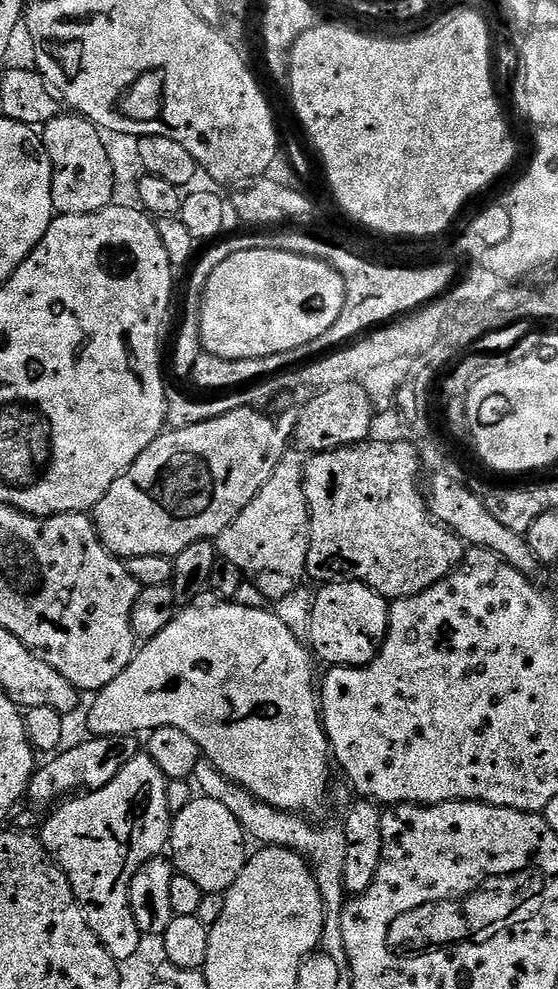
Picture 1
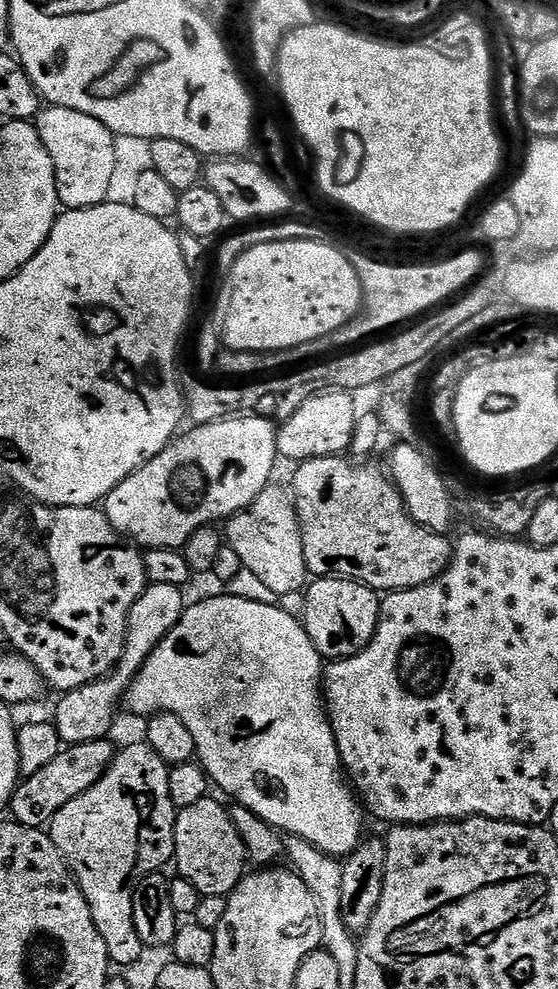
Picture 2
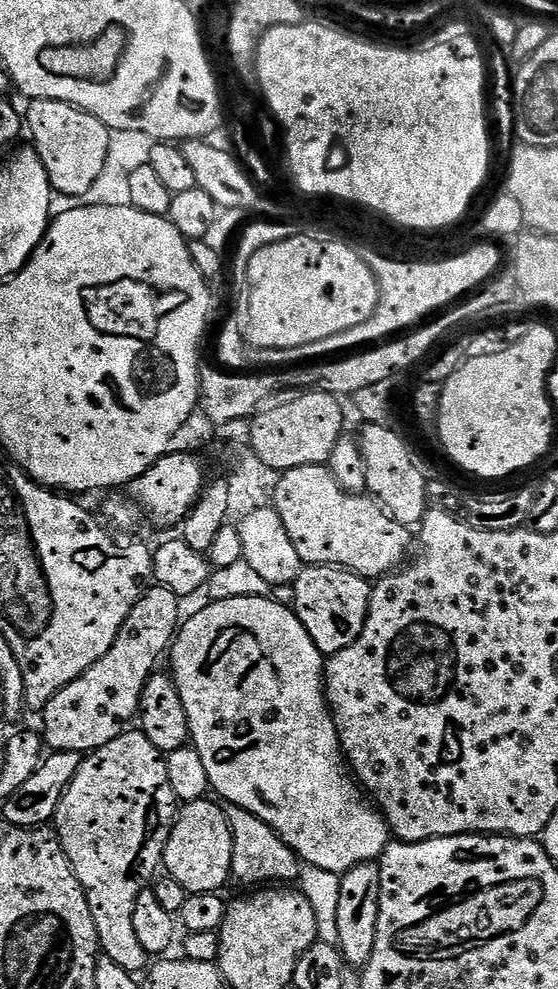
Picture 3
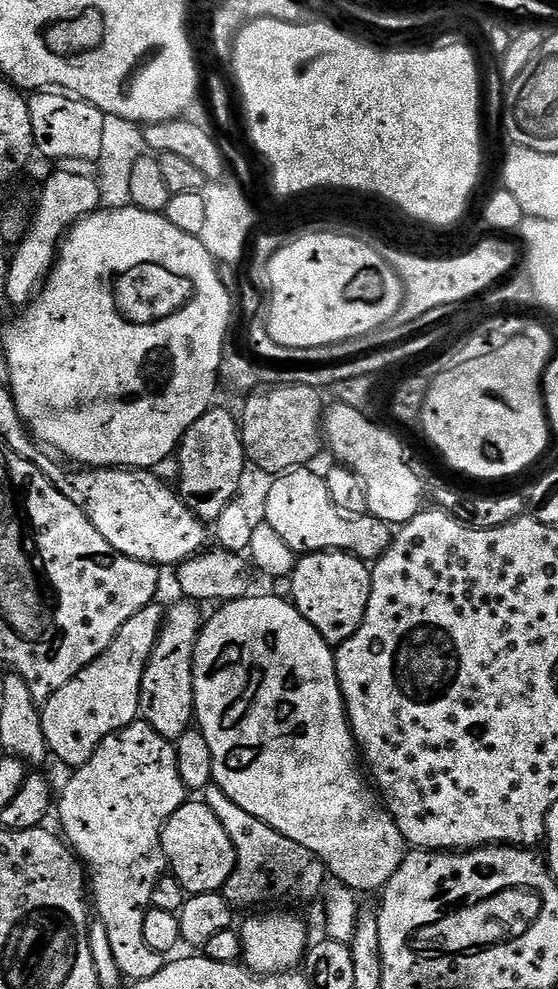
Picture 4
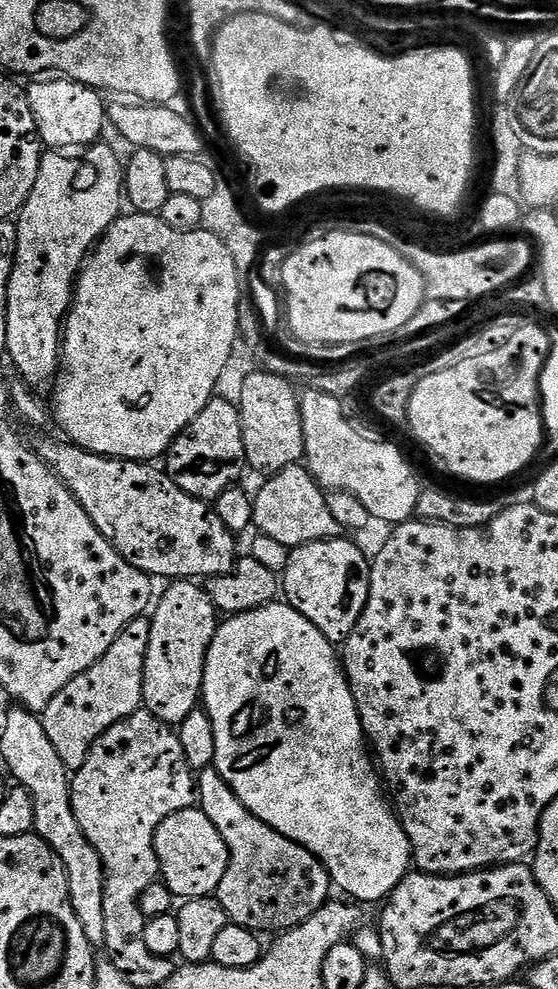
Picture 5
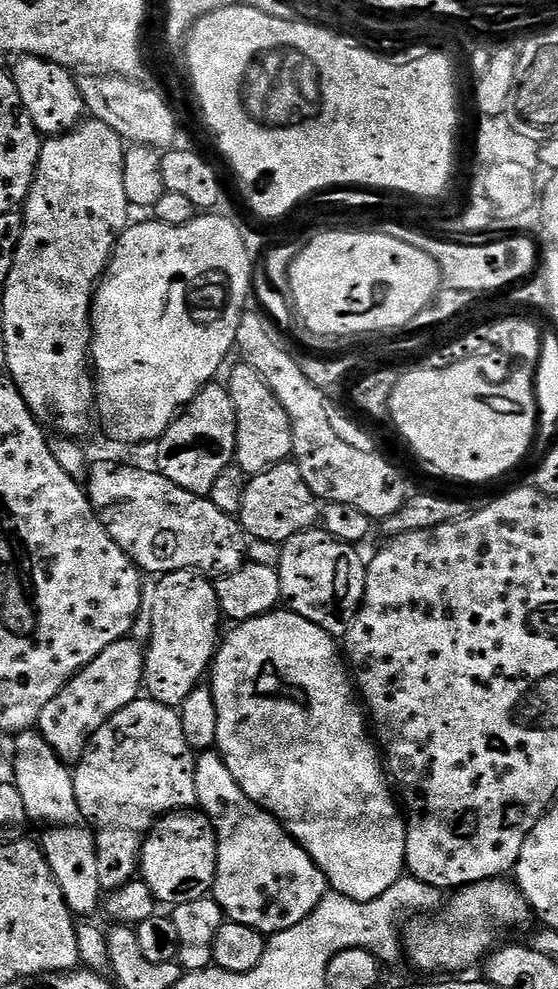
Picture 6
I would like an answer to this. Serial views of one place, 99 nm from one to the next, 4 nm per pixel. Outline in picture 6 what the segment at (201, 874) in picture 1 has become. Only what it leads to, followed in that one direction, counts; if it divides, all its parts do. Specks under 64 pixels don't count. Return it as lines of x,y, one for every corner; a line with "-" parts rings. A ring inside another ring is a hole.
181,810
161,816
151,825
142,844
139,871
161,905
198,902
211,893
216,881
220,845
207,816
196,810

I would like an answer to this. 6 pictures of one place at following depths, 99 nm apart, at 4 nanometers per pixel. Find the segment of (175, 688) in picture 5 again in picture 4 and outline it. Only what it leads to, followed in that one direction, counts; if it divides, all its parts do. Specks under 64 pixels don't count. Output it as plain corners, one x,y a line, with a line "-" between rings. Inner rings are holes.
180,602
164,613
164,625
158,634
158,642
148,659
142,674
140,687
140,716
162,738
175,741
190,731
194,724
196,703
192,681
192,650
202,627
202,615
195,603

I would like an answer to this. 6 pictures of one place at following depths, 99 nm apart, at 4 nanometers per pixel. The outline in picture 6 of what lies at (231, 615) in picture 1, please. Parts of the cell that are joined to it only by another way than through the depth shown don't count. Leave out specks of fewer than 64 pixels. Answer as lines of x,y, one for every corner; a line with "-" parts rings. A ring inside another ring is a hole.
287,610
267,612
265,616
237,623
233,628
236,629
229,636
227,633
219,641
210,669
210,680
212,676
210,687
214,694
214,706
218,706
216,748
220,757
226,762
230,774
234,774
234,782
238,782
238,786
242,786
242,790
248,797
259,808
266,809
271,816
276,817
287,828
288,833
298,843
303,844
304,849
312,855
317,866
324,871
331,891
340,892
346,898
358,902
379,900
382,894
386,894
386,890
390,890
390,886
394,886
394,882
398,882
405,875
408,826
401,809
398,807
397,797
390,787
381,749
378,747
377,741
370,735
369,721
358,703
358,696
354,691
354,684
350,679
345,657
342,655
337,641
318,626
314,626
314,622

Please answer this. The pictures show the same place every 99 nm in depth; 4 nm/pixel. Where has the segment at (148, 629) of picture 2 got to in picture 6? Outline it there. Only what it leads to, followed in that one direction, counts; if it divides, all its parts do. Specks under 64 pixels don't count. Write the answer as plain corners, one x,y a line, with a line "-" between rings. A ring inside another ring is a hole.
125,638
106,646
94,662
84,669
42,710
38,731
47,738
61,758
79,761
93,734
118,710
133,704
141,695
144,682
145,649
136,640

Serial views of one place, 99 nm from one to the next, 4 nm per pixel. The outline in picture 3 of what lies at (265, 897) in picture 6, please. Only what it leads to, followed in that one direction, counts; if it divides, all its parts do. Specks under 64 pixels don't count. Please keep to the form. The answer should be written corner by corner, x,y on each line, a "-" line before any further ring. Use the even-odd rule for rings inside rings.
225,803
223,809
234,842
231,874
233,881
237,880
240,884
256,884
252,886
272,886
277,882
299,881
302,861
295,850
274,829
254,814
233,804

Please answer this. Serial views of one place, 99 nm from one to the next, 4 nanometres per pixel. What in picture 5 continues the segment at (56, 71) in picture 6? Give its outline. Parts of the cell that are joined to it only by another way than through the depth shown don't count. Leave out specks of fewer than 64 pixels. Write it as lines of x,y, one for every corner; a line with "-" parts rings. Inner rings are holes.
40,78
32,83
26,91
41,145
52,150
83,149
101,139
100,131
106,128
106,101
97,89
67,78

